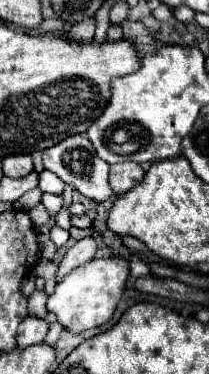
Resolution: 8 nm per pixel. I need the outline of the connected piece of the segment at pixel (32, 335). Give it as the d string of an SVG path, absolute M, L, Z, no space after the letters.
M24 318L24 322L20 322L18 326L18 334L16 334L16 342L18 348L28 348L32 344L42 344L44 336L48 332L48 322L42 318Z

